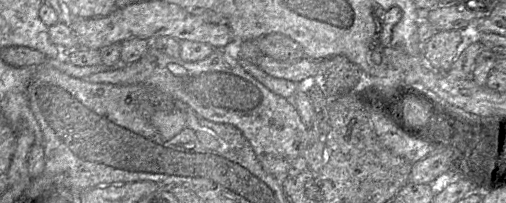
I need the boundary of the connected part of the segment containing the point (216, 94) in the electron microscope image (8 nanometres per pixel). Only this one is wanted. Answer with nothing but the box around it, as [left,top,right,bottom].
[82,46,309,177]

